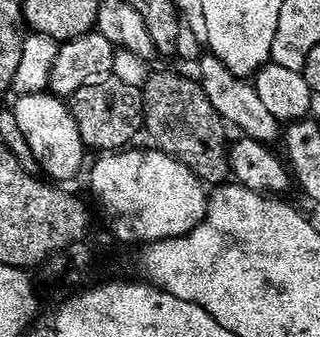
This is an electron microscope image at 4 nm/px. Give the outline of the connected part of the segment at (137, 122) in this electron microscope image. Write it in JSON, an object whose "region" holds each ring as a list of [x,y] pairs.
{"region":[[[108,75],[100,81],[79,87],[67,98],[69,111],[79,127],[82,143],[90,150],[120,151],[130,144],[129,141],[143,129],[145,105],[141,102],[141,90],[129,81],[120,81],[116,75]]]}

